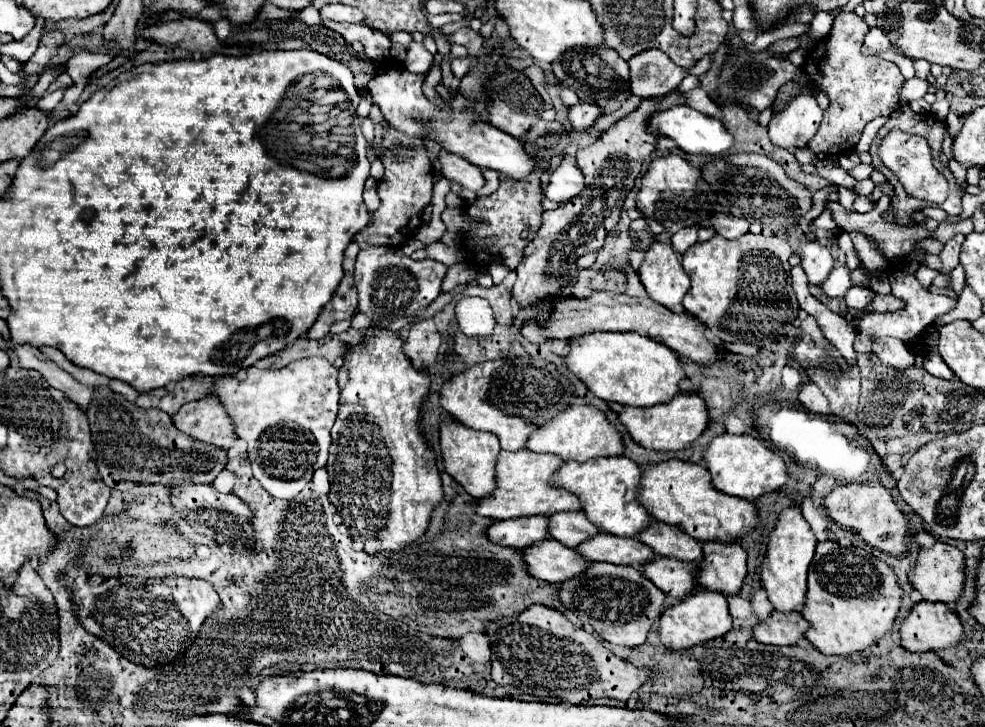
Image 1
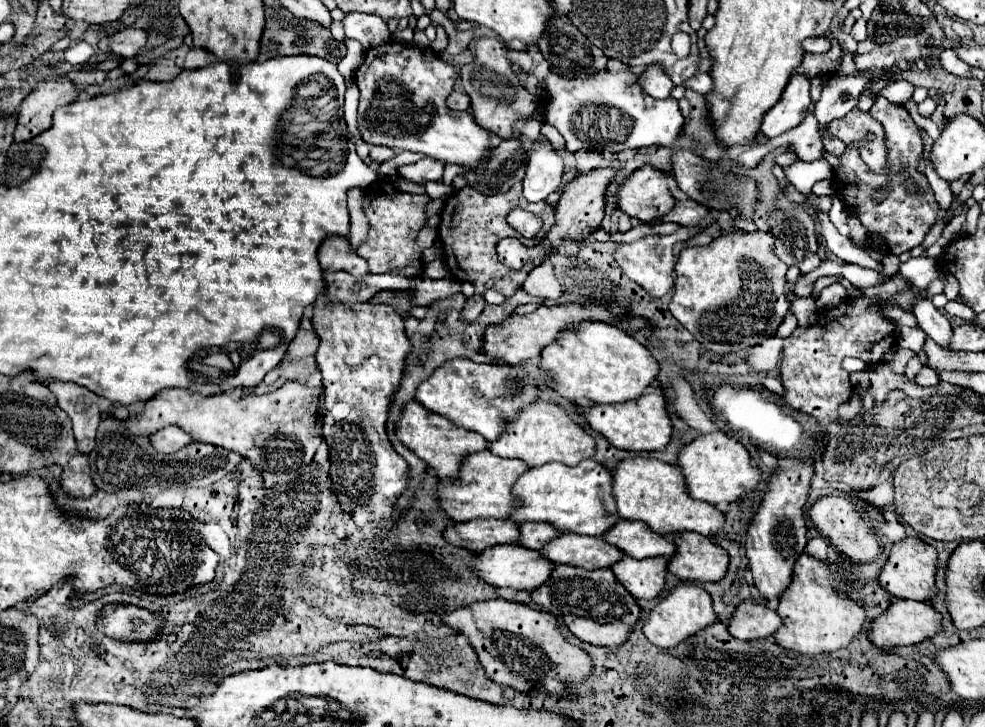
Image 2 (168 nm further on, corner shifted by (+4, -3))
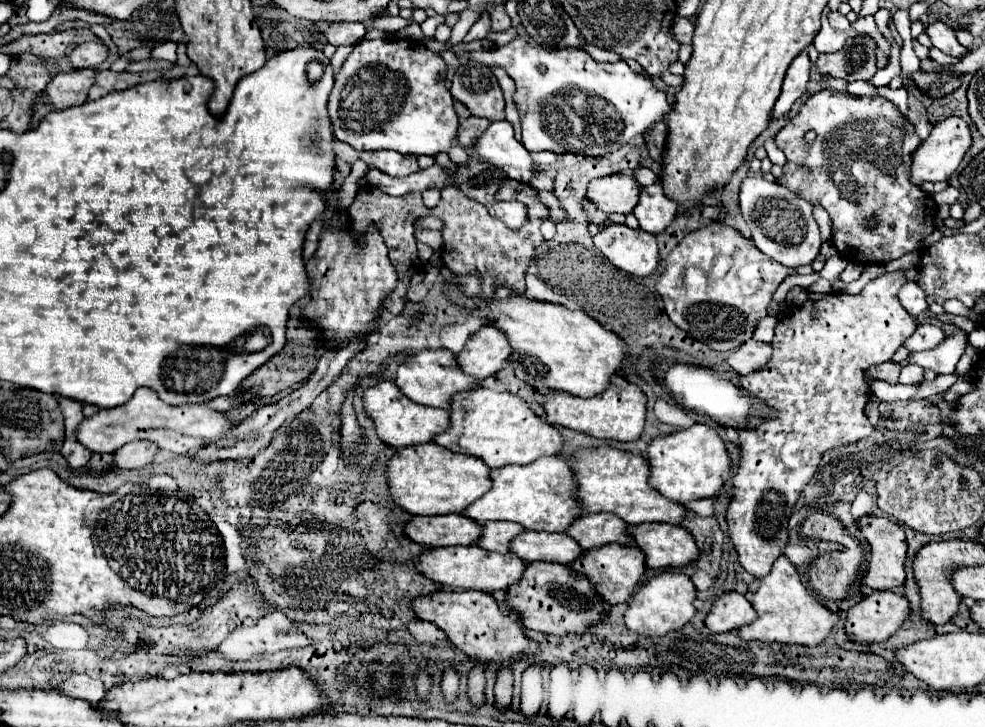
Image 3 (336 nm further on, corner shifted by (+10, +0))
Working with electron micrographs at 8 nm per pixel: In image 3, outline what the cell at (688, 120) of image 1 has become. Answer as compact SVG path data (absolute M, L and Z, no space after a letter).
M520 36L514 38L508 46L496 50L492 48L488 52L462 52L460 56L482 62L486 66L502 66L516 82L514 100L522 122L522 144L530 152L552 150L556 154L572 152L602 156L604 150L620 150L620 144L630 142L638 134L646 134L652 124L656 124L658 120L666 120L666 116L672 112L672 104L668 102L666 92L656 90L648 78L636 74L624 60L616 64L602 64L584 50L548 50L536 44L528 44Z

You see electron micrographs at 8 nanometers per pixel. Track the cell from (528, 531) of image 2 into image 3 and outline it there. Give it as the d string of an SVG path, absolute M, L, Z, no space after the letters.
M490 522L484 524L482 538L478 540L478 546L486 550L496 550L496 552L510 552L510 544L514 536L526 532L522 524L510 524L510 522Z

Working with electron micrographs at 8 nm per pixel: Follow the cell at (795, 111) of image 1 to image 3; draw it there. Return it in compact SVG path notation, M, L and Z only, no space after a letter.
M802 52L794 58L794 62L790 64L784 84L782 84L782 94L774 104L772 110L772 118L782 118L790 112L792 104L806 92L806 84L810 80L810 60L808 54Z

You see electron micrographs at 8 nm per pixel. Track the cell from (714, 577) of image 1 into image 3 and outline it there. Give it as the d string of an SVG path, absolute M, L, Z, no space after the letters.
M654 522L628 526L628 530L644 552L646 566L652 570L682 568L698 560L698 546L682 526Z

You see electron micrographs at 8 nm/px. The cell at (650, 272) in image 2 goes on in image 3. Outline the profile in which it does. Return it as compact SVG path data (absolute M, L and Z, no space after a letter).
M610 224L594 236L596 248L624 272L644 278L658 270L656 236L644 230L632 230L626 224Z

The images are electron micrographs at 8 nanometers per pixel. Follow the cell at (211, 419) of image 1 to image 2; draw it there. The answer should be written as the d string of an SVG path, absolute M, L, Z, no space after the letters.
M166 427L164 431L158 431L158 435L152 435L150 443L158 453L176 453L182 447L186 447L192 439L188 439L188 435L184 435L184 431L180 431L178 427Z

